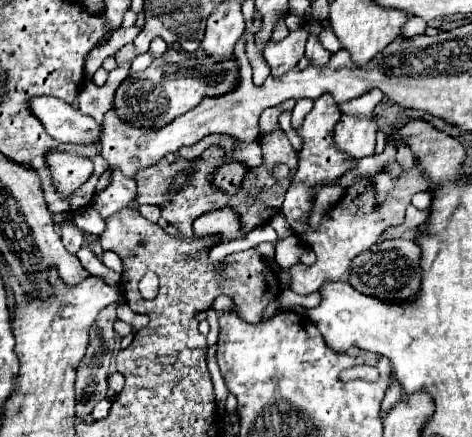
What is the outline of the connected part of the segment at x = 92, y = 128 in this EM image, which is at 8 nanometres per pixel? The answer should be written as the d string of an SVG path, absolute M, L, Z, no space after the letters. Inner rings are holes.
M36 96L30 102L30 110L44 124L46 132L58 142L90 146L96 144L102 132L102 124L82 114L78 108L62 102L54 96Z

